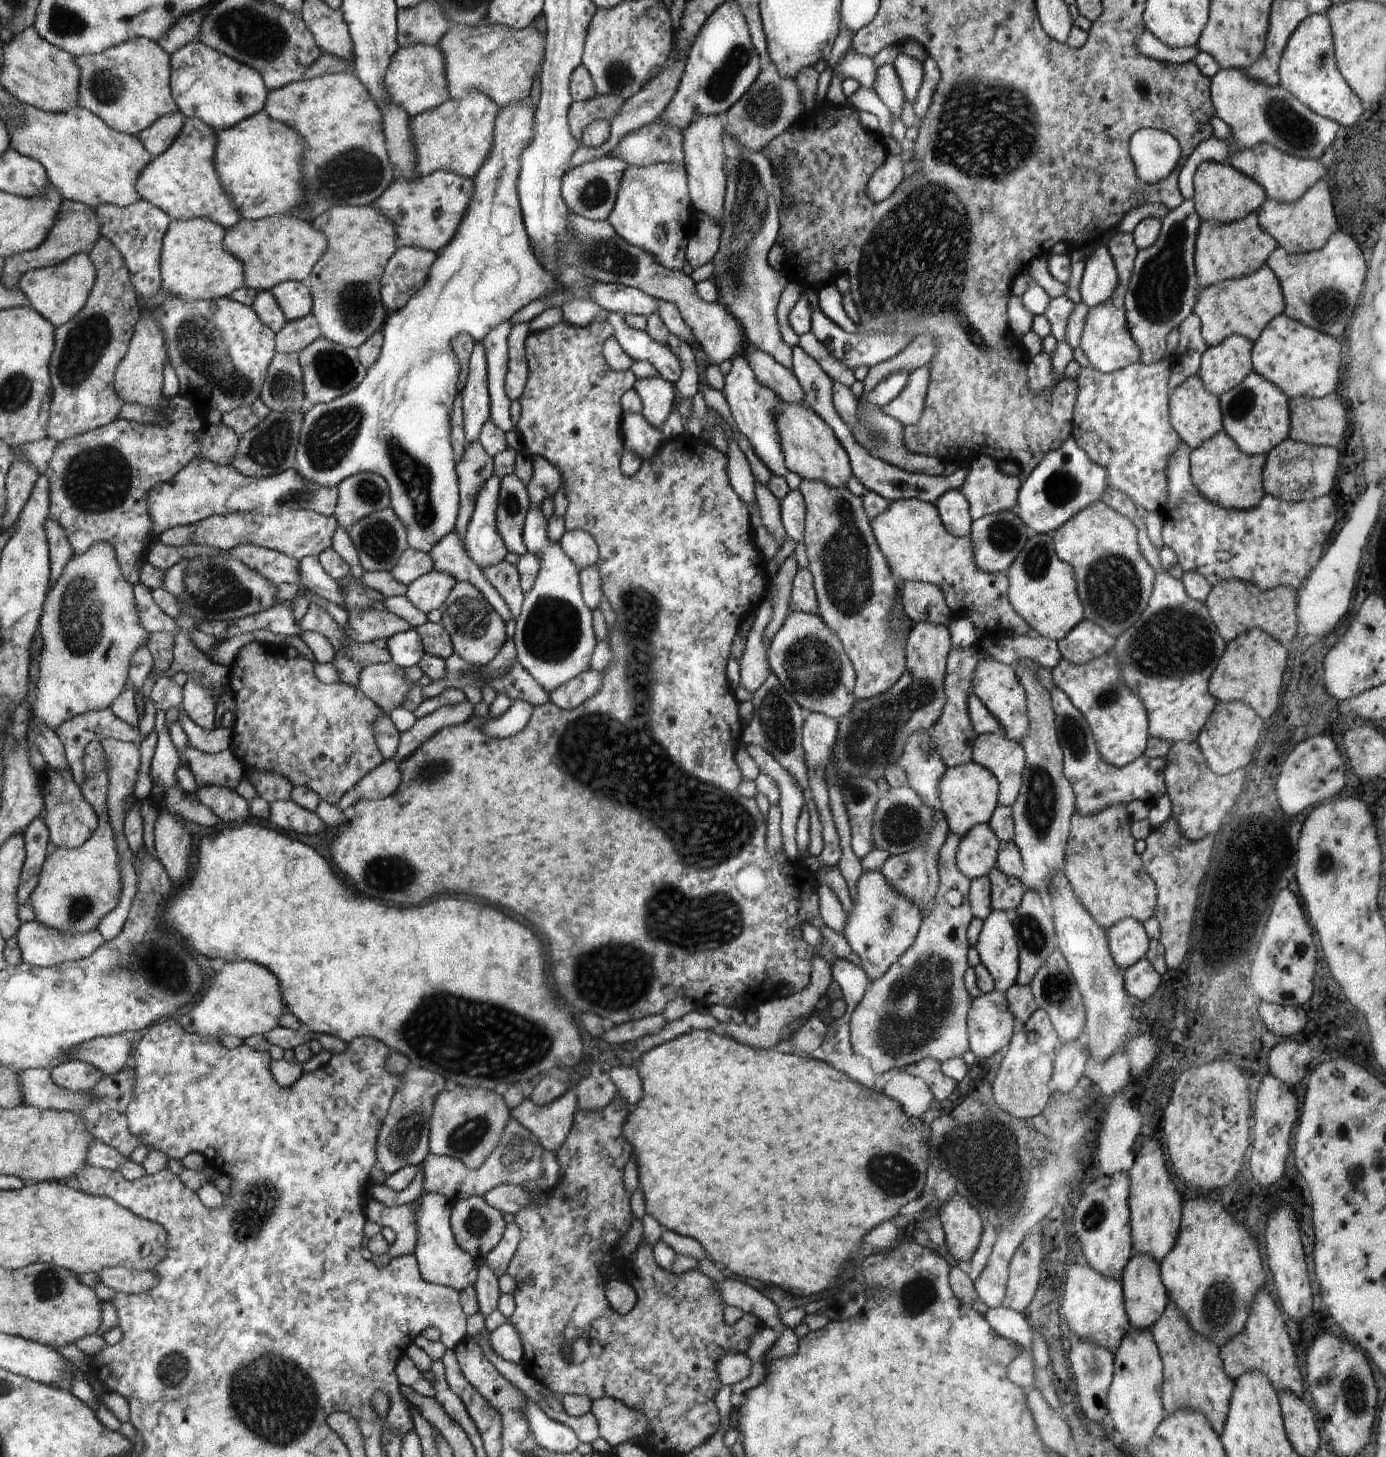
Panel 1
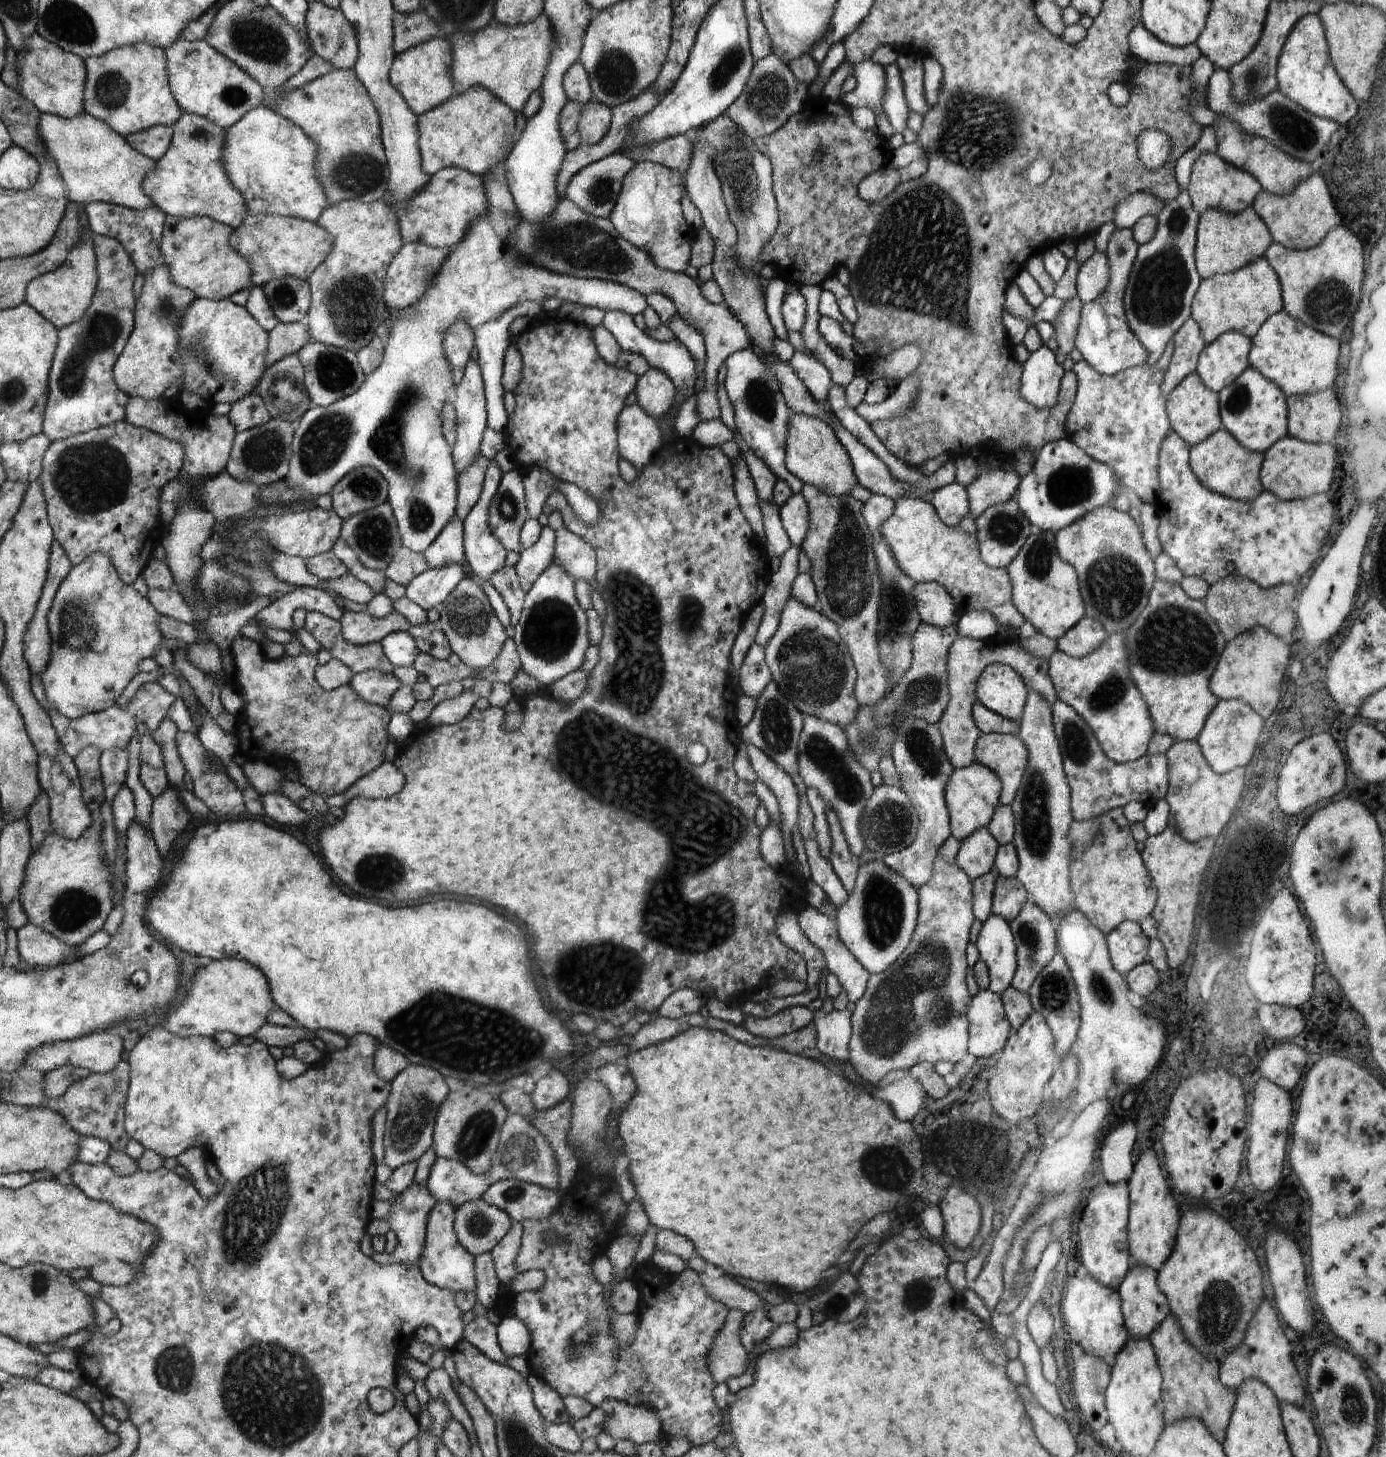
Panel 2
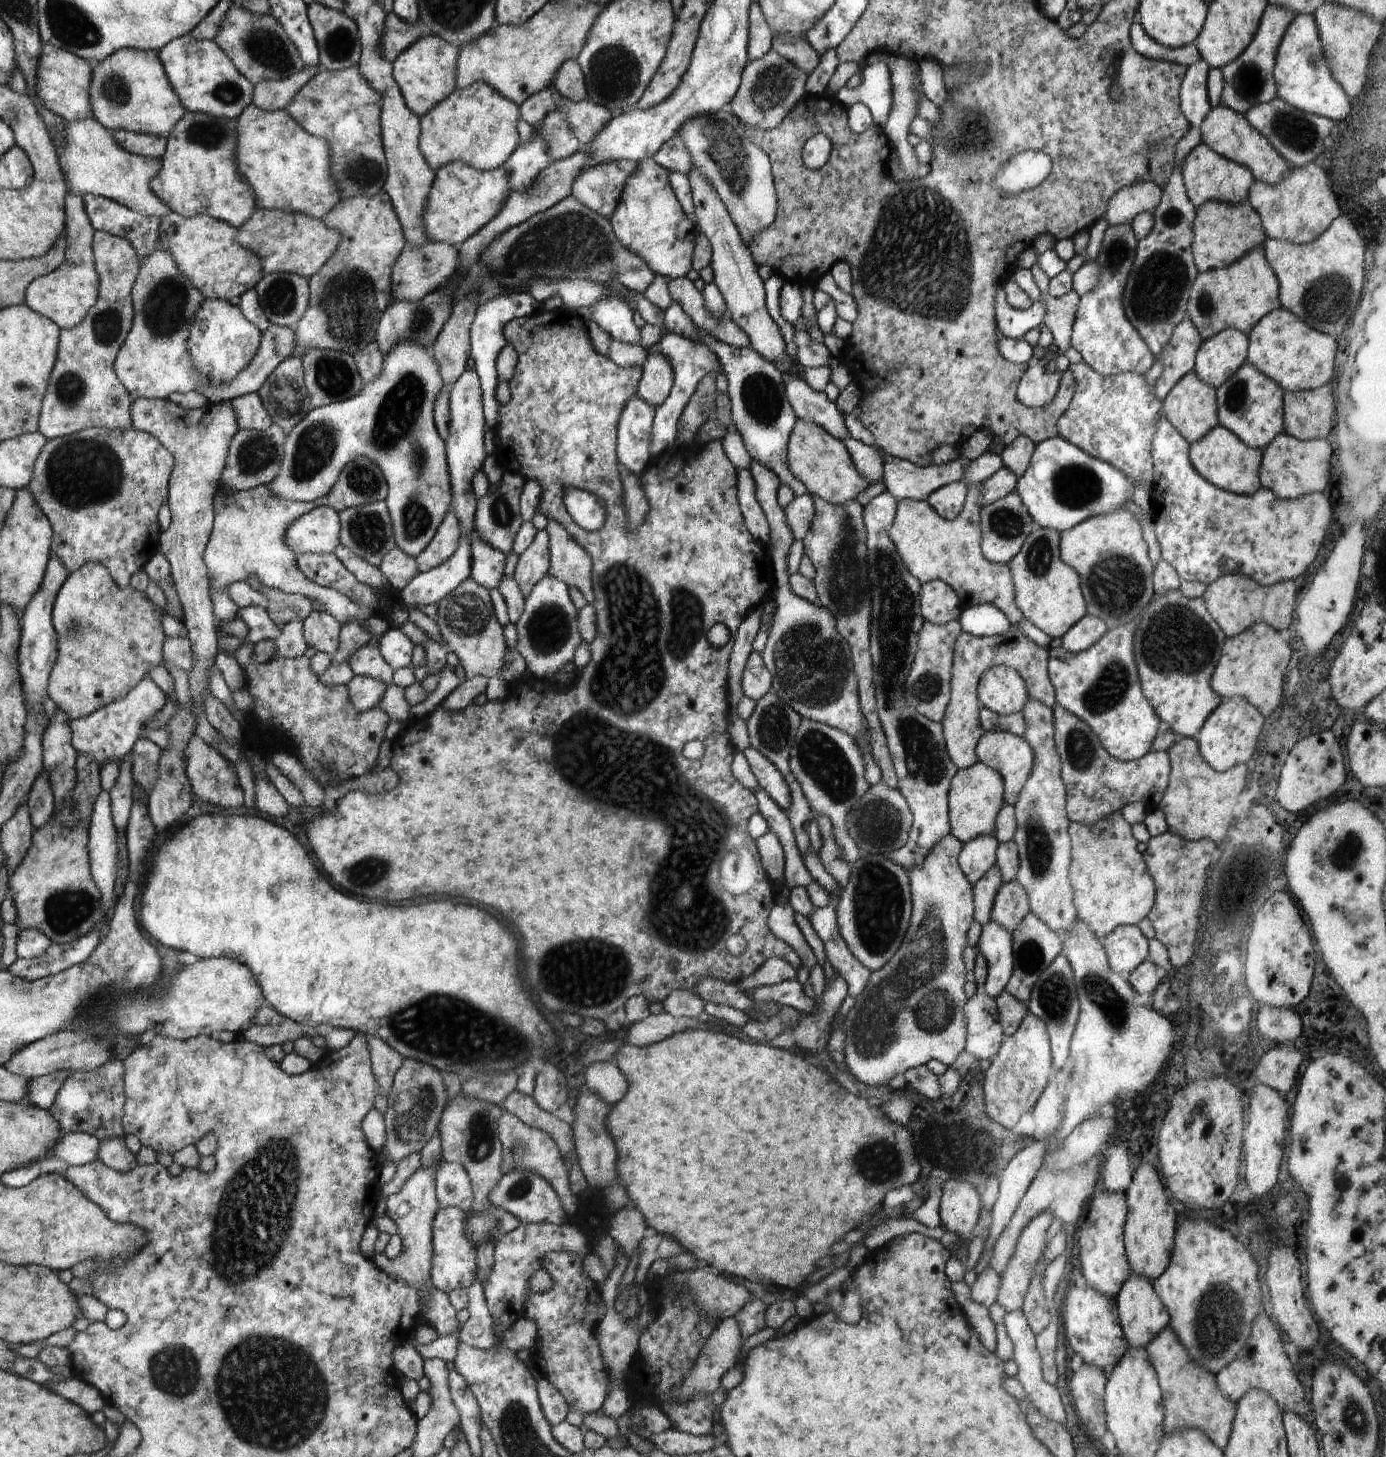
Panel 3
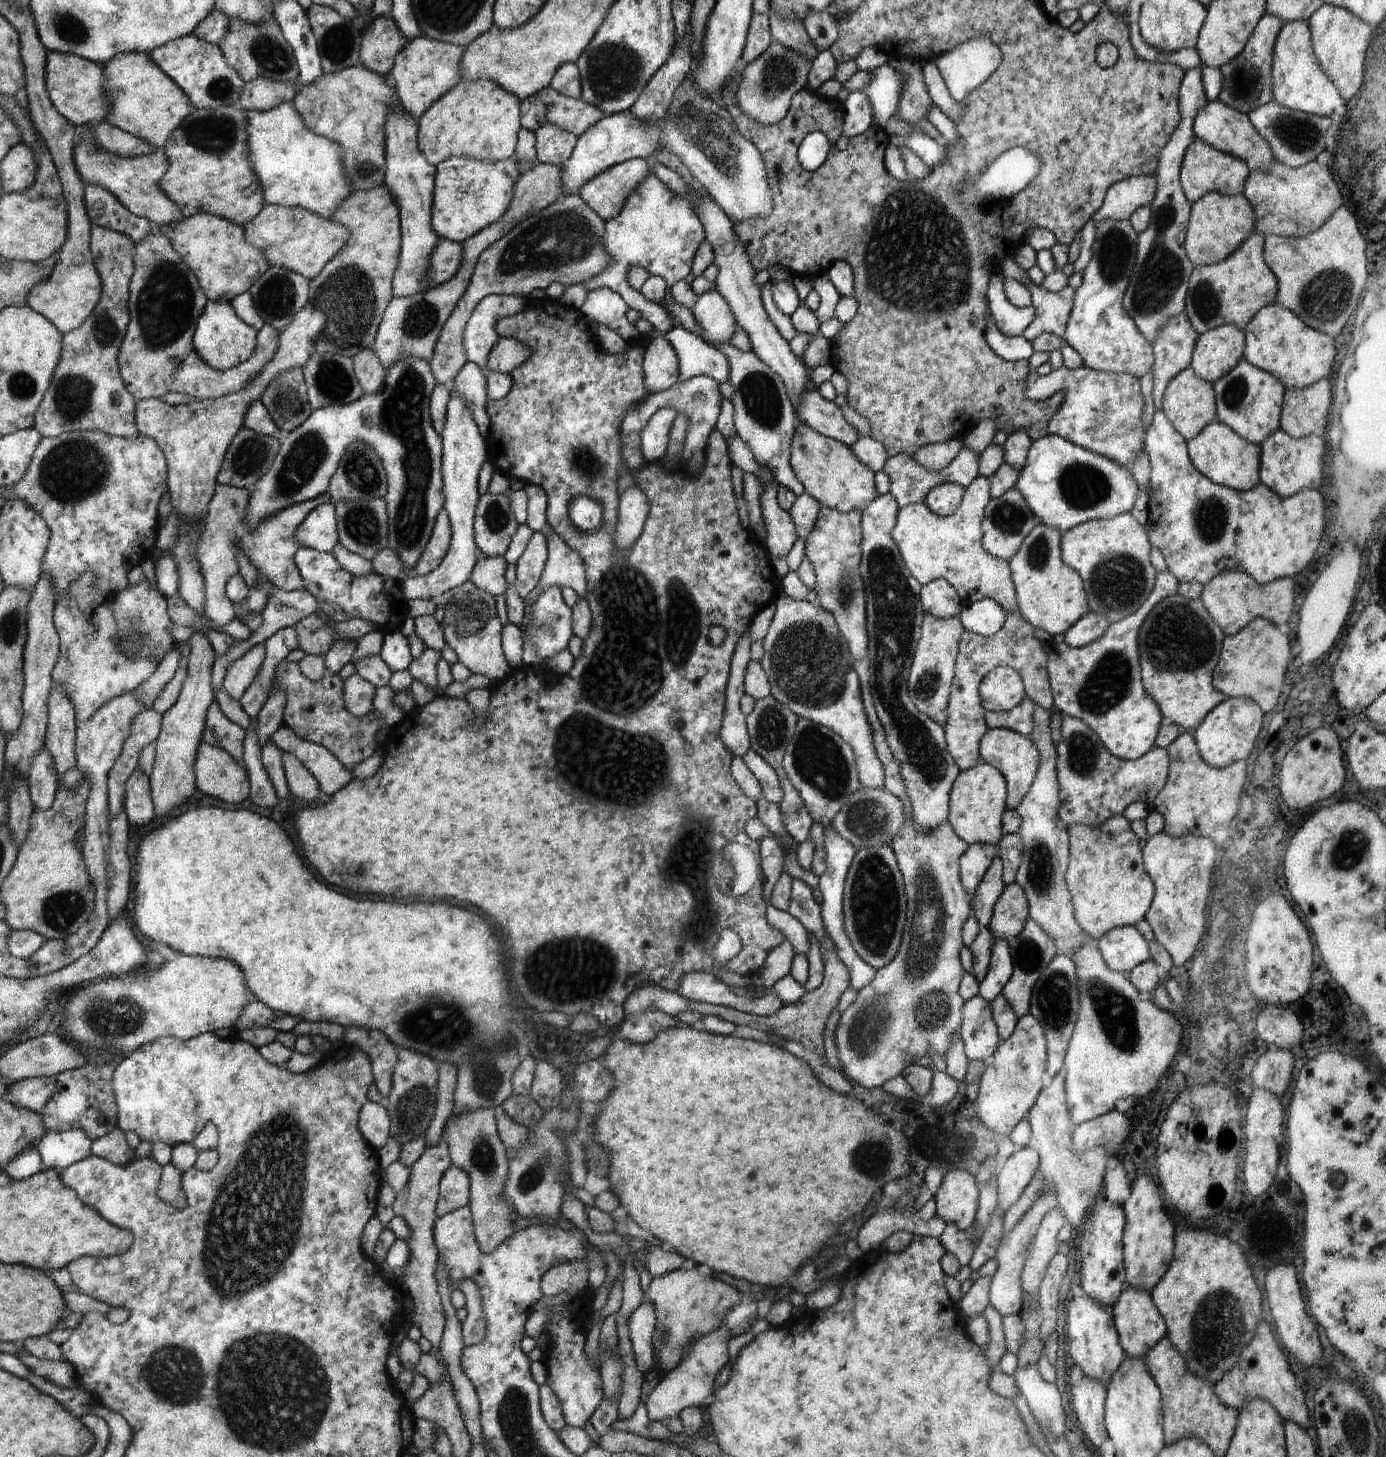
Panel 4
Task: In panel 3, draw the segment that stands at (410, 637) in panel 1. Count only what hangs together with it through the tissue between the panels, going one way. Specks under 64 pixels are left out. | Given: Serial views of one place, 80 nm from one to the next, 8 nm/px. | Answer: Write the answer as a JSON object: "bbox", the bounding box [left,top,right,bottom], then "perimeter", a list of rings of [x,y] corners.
{"bbox":[379,627,413,670],"perimeter":[[[397,627],[386,630],[379,638],[379,652],[393,670],[412,666],[413,643]]]}

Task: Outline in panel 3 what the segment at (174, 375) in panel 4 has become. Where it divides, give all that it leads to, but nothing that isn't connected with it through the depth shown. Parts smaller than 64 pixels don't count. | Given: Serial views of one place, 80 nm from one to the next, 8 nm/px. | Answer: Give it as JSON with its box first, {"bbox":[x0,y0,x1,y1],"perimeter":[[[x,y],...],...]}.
{"bbox":[114,244,296,405],"perimeter":[[[161,244],[151,256],[139,258],[142,265],[132,286],[131,298],[134,312],[132,327],[117,354],[114,371],[118,381],[132,398],[165,399],[173,392],[198,392],[206,397],[209,405],[232,401],[240,396],[258,393],[268,376],[276,371],[296,346],[294,329],[272,325],[262,330],[262,343],[258,355],[228,384],[215,384],[210,378],[200,376],[188,349],[188,339],[199,308],[206,299],[195,282],[180,269],[174,256]]]}

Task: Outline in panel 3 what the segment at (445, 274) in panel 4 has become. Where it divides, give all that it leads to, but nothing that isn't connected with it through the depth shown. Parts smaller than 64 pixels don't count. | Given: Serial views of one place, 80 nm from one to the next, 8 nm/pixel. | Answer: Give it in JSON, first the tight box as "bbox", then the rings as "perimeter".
{"bbox":[392,242,459,302],"perimeter":[[[432,242],[424,244],[420,248],[412,248],[410,244],[407,244],[393,272],[392,292],[396,292],[396,300],[414,302],[414,300],[420,300],[426,294],[445,286],[452,274],[455,274],[458,260],[459,248],[450,246],[448,242]]]}

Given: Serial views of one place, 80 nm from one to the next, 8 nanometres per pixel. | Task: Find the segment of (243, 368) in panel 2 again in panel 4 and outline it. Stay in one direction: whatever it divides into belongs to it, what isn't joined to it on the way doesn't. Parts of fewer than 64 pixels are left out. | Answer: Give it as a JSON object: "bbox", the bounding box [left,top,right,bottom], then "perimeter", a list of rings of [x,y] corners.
{"bbox":[194,301,258,370],"perimeter":[[[209,301],[200,316],[195,330],[194,344],[200,358],[215,370],[229,370],[239,367],[241,363],[251,359],[258,343],[258,333],[239,316],[228,302]]]}

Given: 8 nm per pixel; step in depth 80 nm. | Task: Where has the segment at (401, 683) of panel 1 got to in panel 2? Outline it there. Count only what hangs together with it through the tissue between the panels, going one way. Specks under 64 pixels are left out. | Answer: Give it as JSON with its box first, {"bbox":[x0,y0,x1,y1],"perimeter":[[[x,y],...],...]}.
{"bbox":[349,670,401,708],"perimeter":[[[378,670],[358,673],[349,684],[364,702],[376,704],[381,708],[386,707],[392,699],[392,694],[401,686],[393,674],[382,674]]]}

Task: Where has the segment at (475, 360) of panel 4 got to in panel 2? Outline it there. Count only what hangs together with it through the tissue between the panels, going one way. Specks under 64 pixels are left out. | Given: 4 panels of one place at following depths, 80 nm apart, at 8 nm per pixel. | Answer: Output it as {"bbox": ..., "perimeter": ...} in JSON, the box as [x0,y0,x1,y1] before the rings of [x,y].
{"bbox":[474,300,543,433],"perimeter":[[[524,300],[518,302],[516,306],[511,306],[496,320],[490,320],[486,324],[482,324],[480,328],[474,328],[475,336],[475,355],[480,366],[480,374],[484,384],[487,424],[488,428],[492,428],[495,432],[504,433],[504,428],[508,424],[509,407],[504,404],[504,386],[502,386],[502,378],[504,378],[504,360],[506,360],[506,352],[512,346],[512,324],[516,324],[516,318],[529,316],[535,319],[541,316],[543,309],[540,303],[533,300]]]}

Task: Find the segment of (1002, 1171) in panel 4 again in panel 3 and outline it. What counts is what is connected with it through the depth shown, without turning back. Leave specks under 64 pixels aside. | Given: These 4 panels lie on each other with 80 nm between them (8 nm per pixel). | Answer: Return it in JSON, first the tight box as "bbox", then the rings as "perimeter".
{"bbox":[974,1140,1048,1276],"perimeter":[[[1042,1140],[1042,1142],[1030,1142],[1026,1147],[1023,1147],[1019,1152],[1016,1152],[1016,1154],[1010,1158],[1008,1164],[1006,1164],[1006,1168],[1002,1170],[1002,1174],[1000,1174],[998,1198],[992,1207],[992,1212],[990,1212],[992,1218],[992,1228],[990,1230],[988,1240],[986,1240],[986,1243],[984,1244],[984,1252],[982,1256],[980,1256],[980,1260],[974,1268],[977,1276],[980,1275],[988,1266],[988,1260],[992,1257],[994,1244],[996,1244],[998,1238],[1000,1238],[1002,1230],[1006,1228],[1006,1224],[1010,1222],[1010,1218],[1012,1218],[1012,1214],[1016,1212],[1016,1208],[1018,1208],[1020,1200],[1022,1200],[1026,1190],[1028,1190],[1030,1184],[1034,1181],[1038,1170],[1040,1170],[1046,1148],[1048,1148],[1048,1142],[1046,1142],[1046,1140]]]}

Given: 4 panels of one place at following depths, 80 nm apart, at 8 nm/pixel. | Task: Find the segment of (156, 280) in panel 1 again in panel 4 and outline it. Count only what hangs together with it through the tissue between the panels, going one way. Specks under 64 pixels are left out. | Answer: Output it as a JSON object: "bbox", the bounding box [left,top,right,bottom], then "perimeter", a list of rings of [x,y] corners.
{"bbox":[83,184,154,242],"perimeter":[[[84,184],[83,201],[91,224],[126,234],[133,242],[144,240],[154,231],[150,220],[135,216],[108,188]]]}

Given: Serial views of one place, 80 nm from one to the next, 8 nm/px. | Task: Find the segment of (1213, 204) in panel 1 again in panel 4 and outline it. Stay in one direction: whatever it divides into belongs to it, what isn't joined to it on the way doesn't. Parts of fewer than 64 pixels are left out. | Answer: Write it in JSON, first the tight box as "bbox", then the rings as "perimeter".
{"bbox":[1179,139,1250,204],"perimeter":[[[1195,139],[1184,152],[1179,180],[1185,198],[1191,204],[1206,192],[1211,191],[1222,192],[1222,194],[1243,194],[1248,174],[1250,170],[1244,160],[1230,156],[1222,150],[1216,150],[1214,146],[1205,144],[1202,140]]]}

